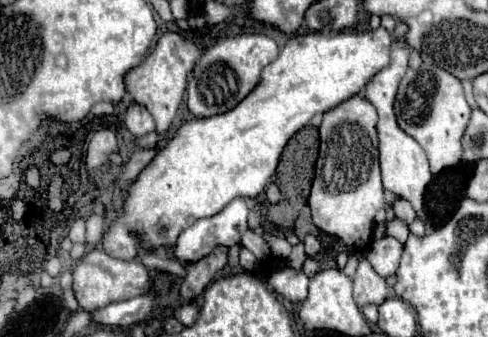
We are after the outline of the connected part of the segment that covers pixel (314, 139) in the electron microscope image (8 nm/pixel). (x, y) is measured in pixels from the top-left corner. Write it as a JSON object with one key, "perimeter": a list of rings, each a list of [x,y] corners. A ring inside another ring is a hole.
{"perimeter":[[[304,127],[300,129],[286,145],[276,173],[276,185],[280,187],[280,201],[276,205],[270,205],[268,219],[272,225],[278,225],[280,229],[294,229],[294,223],[298,219],[300,209],[306,205],[310,195],[310,185],[314,179],[314,165],[318,157],[318,129],[316,127]]]}

